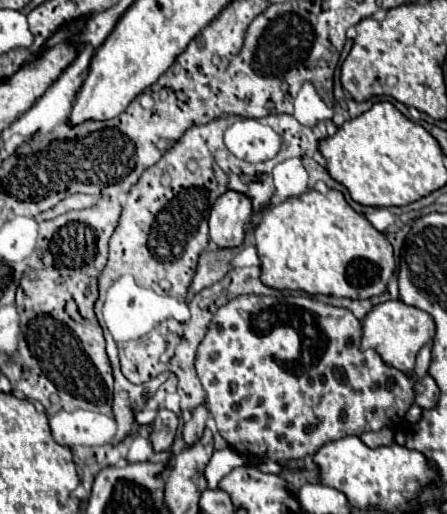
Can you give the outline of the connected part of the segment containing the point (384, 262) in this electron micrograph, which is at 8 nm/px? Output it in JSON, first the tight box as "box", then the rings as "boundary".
{"box":[254,189,396,299],"boundary":[[[310,189],[298,197],[288,197],[276,207],[266,207],[254,237],[262,269],[260,279],[274,289],[368,299],[386,289],[396,267],[392,245],[384,233],[376,231],[334,189],[328,193]]]}

